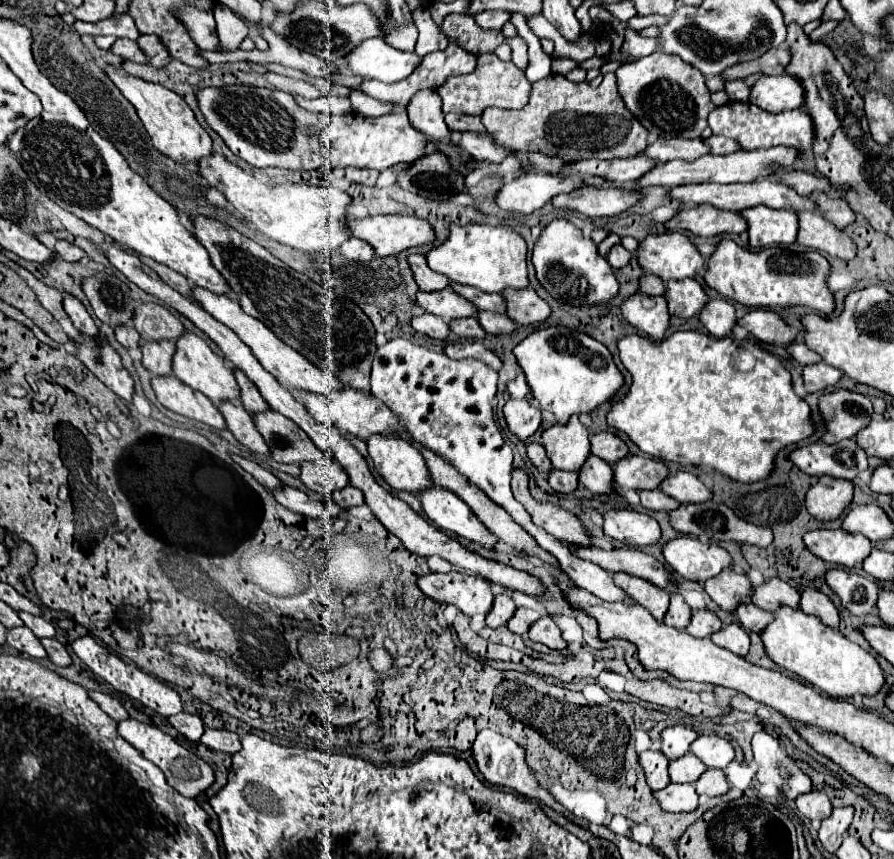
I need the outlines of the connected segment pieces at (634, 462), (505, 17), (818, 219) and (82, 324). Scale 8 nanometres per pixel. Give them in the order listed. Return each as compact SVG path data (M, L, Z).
M626 455L618 463L612 465L614 483L618 483L624 491L626 489L658 489L664 475L668 475L668 467L652 457L638 457Z
M482 11L482 13L474 15L474 21L482 29L498 29L506 21L510 21L510 13L508 11Z
M814 211L800 213L800 231L796 243L816 251L824 251L842 261L850 261L856 257L856 243L842 229Z
M66 295L62 301L62 307L78 331L84 331L88 335L98 335L98 327L94 325L94 319L90 317L86 307L74 295Z

